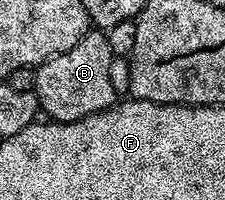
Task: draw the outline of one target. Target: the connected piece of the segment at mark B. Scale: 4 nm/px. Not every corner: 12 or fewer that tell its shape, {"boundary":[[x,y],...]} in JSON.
{"boundary":[[89,30],[35,69],[36,99],[69,124],[117,103],[114,53]]}

